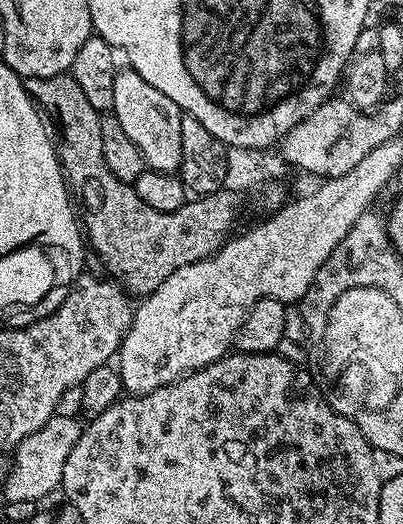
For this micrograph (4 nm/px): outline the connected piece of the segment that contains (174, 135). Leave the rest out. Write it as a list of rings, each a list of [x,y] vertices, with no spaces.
[[[129,66],[116,74],[116,86],[112,89],[112,114],[120,122],[128,138],[136,142],[136,150],[144,154],[144,162],[151,172],[177,173],[182,167],[182,147],[180,146],[180,126],[183,112],[156,86],[151,86]]]

